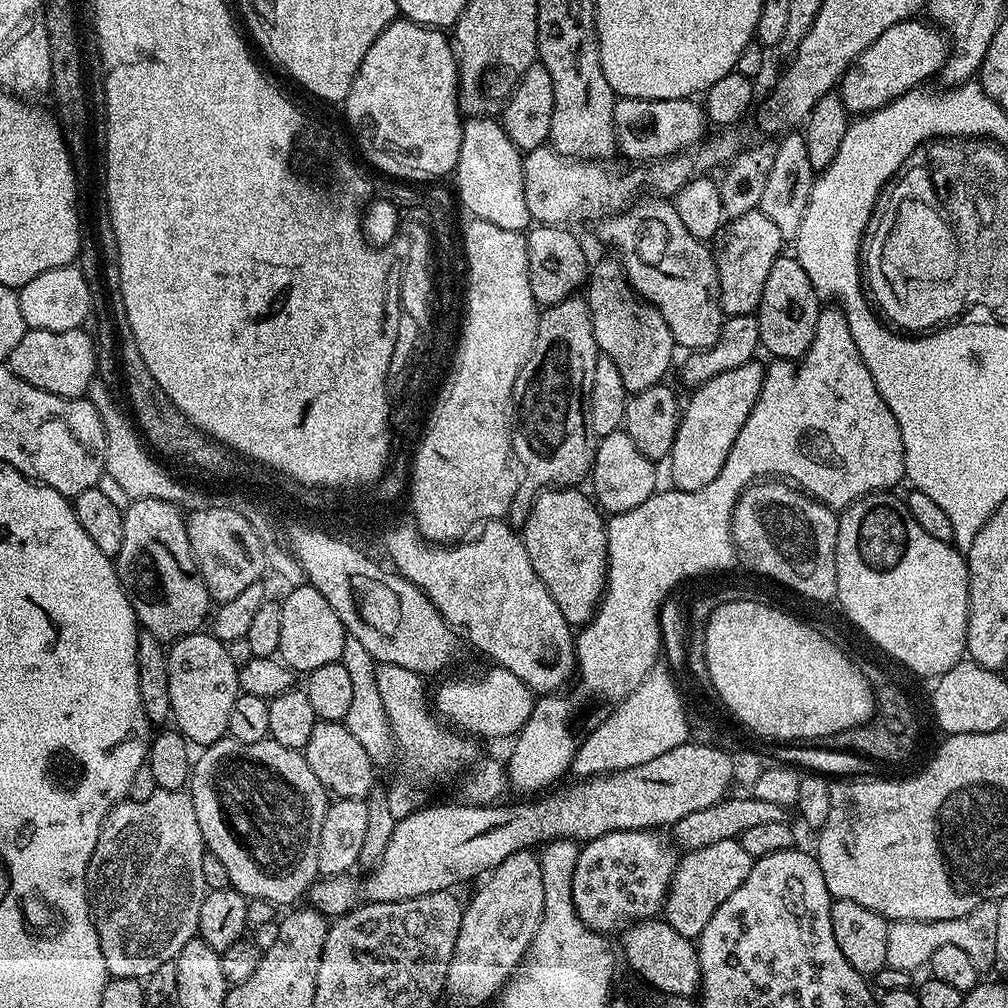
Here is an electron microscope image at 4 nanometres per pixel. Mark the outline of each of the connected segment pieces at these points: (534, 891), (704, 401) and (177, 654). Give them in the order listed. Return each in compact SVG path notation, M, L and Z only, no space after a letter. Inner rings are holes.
M525 850L510 854L506 862L492 869L483 881L484 885L472 896L472 901L464 904L462 926L458 930L458 942L448 963L447 995L457 996L460 1000L473 1000L484 1004L495 997L512 979L514 973L524 963L524 955L532 944L534 934L540 928L544 913L544 891L542 890L542 866L535 851Z
M759 361L744 363L735 370L715 375L699 385L683 409L678 434L668 459L671 484L679 492L693 492L718 476L729 457L730 448L745 425L758 394L761 393L765 367Z
M211 631L191 632L180 640L171 641L168 648L170 674L171 723L189 745L216 744L228 736L230 709L241 695L238 665L230 662L228 645Z

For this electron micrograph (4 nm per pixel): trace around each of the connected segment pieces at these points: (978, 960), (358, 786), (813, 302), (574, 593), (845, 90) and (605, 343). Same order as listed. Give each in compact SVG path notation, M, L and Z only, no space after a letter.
M985 900L970 914L962 918L949 920L893 920L888 925L886 938L886 965L894 970L915 973L916 968L923 969L928 959L941 946L958 944L966 946L970 954L970 962L974 962L977 973L991 973L995 966L995 940L997 938L998 906L995 900Z
M317 720L310 733L309 741L303 748L304 757L314 770L314 778L322 782L322 786L328 791L329 797L346 800L364 800L373 791L372 771L374 765L370 754L362 750L358 738L350 734L350 730L339 720Z
M782 254L770 266L760 306L754 313L760 331L760 348L768 351L769 357L799 361L814 342L821 311L821 297L817 296L810 278L806 278L806 270L802 270L795 255Z
M573 486L571 488L553 488L551 490L541 491L539 495L533 499L532 509L529 510L526 522L522 525L522 539L526 546L526 554L530 554L530 566L534 566L534 574L538 574L542 586L546 586L550 598L554 598L554 606L558 606L558 610L562 610L562 618L566 618L569 626L583 626L591 620L597 608L600 606L600 599L604 597L604 586L608 583L608 529L606 527L606 520L595 499L588 494L583 496L583 494L579 492L580 490L579 487Z
M920 18L903 20L890 26L890 30L874 38L874 42L862 50L860 57L844 71L838 85L838 95L849 113L876 112L939 73L948 60L950 41L939 27L928 24L923 24Z
M609 258L591 265L586 281L586 299L590 318L594 326L596 347L603 355L618 366L622 382L629 394L641 392L665 379L672 355L678 352L678 345L666 326L666 318L646 301L637 298L624 276L624 267L619 260Z

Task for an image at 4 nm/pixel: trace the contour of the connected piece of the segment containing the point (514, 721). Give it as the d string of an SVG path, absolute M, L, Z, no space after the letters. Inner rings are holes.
M488 666L484 676L460 676L440 684L434 692L434 712L443 723L469 737L485 736L496 740L499 736L515 737L526 726L534 703L534 693L510 670L499 666Z

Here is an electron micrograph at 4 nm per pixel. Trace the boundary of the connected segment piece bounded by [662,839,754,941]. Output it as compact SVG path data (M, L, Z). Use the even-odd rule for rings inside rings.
M739 839L726 842L714 842L714 846L702 846L702 850L684 852L679 857L672 881L668 887L668 897L664 900L663 919L668 921L678 934L687 940L695 941L706 930L706 922L714 918L714 910L746 882L746 874L750 874L754 861L746 850L742 850Z

